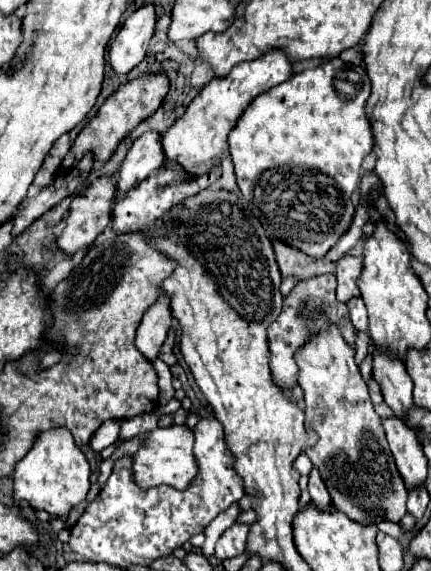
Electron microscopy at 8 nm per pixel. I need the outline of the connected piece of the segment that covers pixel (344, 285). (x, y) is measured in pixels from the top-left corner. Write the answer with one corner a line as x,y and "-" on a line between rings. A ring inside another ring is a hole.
343,256
341,260
337,260
337,270
335,270
335,276
337,276
337,298
341,302
347,302
355,296
359,296
359,288
357,288
357,278
361,274
361,264
363,260
361,258
355,258
355,256

